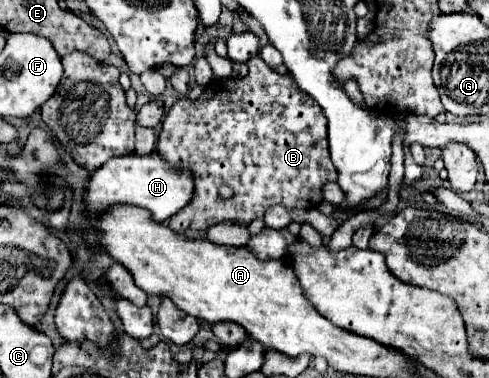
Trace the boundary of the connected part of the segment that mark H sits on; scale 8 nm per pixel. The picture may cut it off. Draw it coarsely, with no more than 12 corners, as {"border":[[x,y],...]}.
{"border":[[110,158],[90,178],[86,216],[134,204],[164,222],[194,196],[190,168]]}

